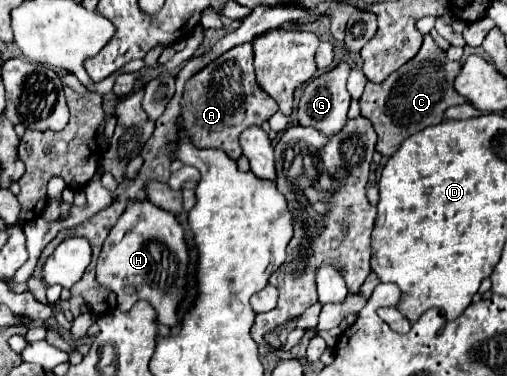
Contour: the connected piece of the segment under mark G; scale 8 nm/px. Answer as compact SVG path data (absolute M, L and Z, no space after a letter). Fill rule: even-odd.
M339 62L335 68L323 72L319 78L311 78L309 82L305 82L305 88L303 88L303 94L301 94L299 106L297 106L297 116L299 116L301 126L323 128L323 132L327 136L331 136L333 132L339 132L345 126L349 100L351 100L347 88L345 88L349 70L351 70L351 66L347 62Z

